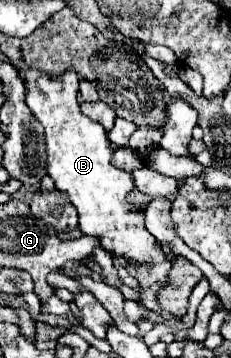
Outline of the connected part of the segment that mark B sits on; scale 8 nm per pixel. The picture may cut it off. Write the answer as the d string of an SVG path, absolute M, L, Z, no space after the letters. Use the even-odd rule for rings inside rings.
M38 69L22 71L26 85L26 105L32 115L42 123L48 151L48 175L54 179L56 189L64 193L80 215L80 231L84 235L100 237L100 247L112 255L122 255L142 267L130 271L140 281L142 303L150 311L160 311L156 305L158 287L166 281L170 271L170 261L162 255L158 241L146 231L144 215L130 203L126 203L126 193L134 187L132 175L116 169L112 165L112 153L108 135L104 127L86 115L82 115L78 105L78 75L66 73L60 77L48 77Z

